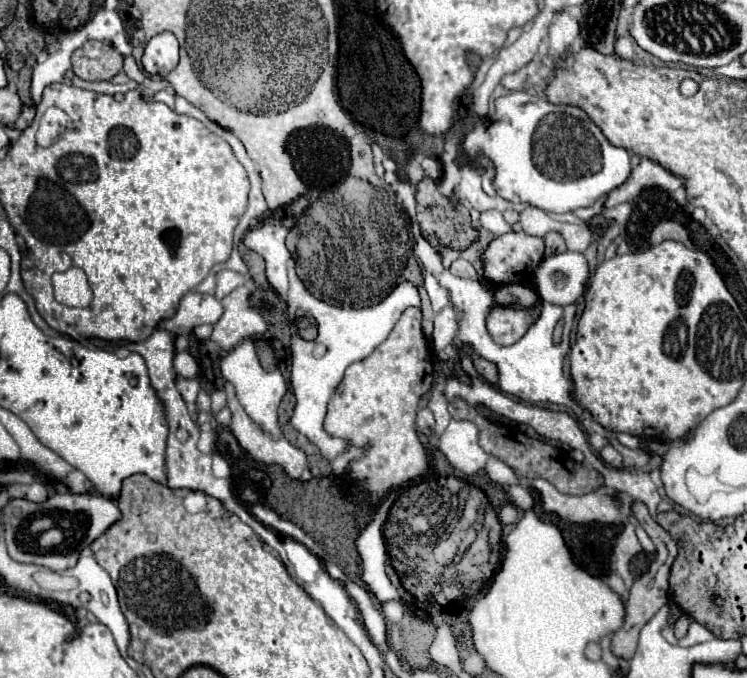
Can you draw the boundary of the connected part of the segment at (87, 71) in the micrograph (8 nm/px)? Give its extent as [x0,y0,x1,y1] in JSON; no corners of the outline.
[72,40,122,80]

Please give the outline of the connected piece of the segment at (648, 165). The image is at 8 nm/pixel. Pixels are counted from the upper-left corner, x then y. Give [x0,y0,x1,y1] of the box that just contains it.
[606,158,682,208]

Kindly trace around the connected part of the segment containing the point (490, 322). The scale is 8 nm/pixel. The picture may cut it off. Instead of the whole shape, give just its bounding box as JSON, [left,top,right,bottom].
[486,302,542,346]

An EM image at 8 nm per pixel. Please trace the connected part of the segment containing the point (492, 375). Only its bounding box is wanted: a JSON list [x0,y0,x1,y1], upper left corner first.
[474,358,498,384]

